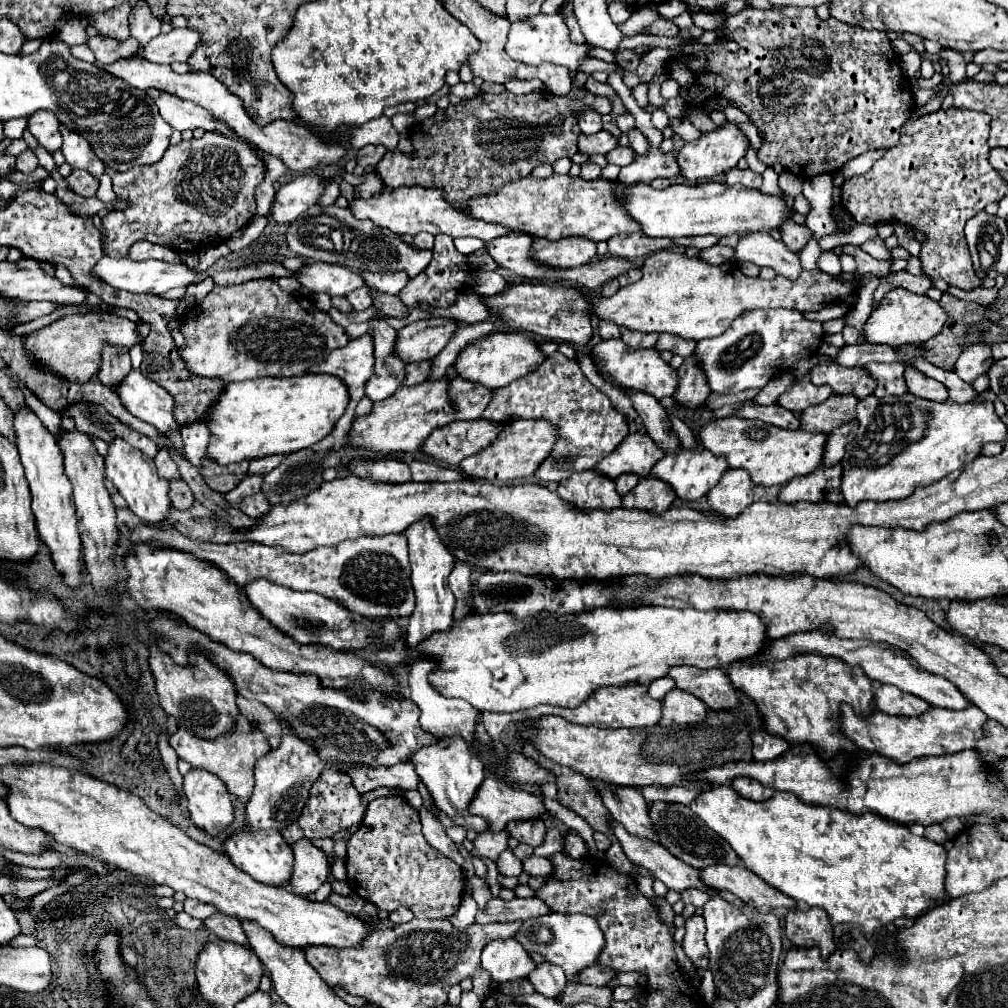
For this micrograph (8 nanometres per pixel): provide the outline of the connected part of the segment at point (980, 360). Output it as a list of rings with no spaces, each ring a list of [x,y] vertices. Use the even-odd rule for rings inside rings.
[[[985,343],[971,345],[971,347],[967,347],[967,349],[961,353],[961,357],[957,359],[957,363],[955,363],[955,373],[957,373],[963,381],[973,383],[975,377],[979,377],[979,375],[983,375],[983,373],[989,371],[991,361],[993,361],[993,357],[991,357],[991,347],[989,347],[989,345],[985,345]]]

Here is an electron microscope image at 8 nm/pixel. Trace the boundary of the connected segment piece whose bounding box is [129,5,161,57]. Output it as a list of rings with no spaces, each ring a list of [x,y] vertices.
[[[137,5],[137,9],[133,9],[129,17],[129,31],[131,31],[131,37],[139,41],[137,55],[141,57],[145,45],[161,33],[161,21],[153,17],[149,9],[145,9],[145,5]]]

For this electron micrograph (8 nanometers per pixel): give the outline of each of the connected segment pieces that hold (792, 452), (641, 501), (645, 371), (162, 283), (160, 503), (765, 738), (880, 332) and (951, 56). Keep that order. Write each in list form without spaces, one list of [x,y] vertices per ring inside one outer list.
[[[739,417],[715,419],[699,433],[699,441],[713,455],[725,455],[729,467],[747,469],[755,485],[785,485],[793,477],[809,475],[823,465],[825,455],[825,433],[805,433],[805,431],[789,431],[773,425],[765,425],[763,421],[745,421]]]
[[[645,477],[637,483],[633,491],[623,497],[623,507],[637,507],[653,513],[663,513],[667,507],[673,505],[673,501],[673,489],[669,489],[665,481],[659,481],[657,477]]]
[[[609,339],[593,345],[593,359],[599,371],[607,373],[617,385],[625,389],[637,389],[653,395],[655,399],[671,397],[677,391],[677,371],[659,357],[657,349],[629,349],[621,339]]]
[[[101,257],[97,267],[93,269],[93,273],[97,277],[101,277],[105,283],[113,285],[115,289],[125,289],[129,293],[151,293],[151,295],[161,295],[169,289],[175,287],[189,287],[193,283],[199,281],[199,271],[195,271],[193,267],[187,267],[183,263],[165,263],[165,261],[131,261],[129,257],[123,259],[111,259],[111,257]]]
[[[115,437],[109,443],[109,451],[105,455],[105,479],[109,479],[119,489],[119,493],[127,501],[129,509],[135,515],[139,515],[143,521],[159,523],[159,521],[163,521],[167,517],[169,505],[171,505],[169,495],[167,495],[169,481],[165,481],[165,479],[159,477],[157,467],[153,465],[153,459],[151,457],[147,457],[141,451],[137,451],[135,447],[131,447],[121,437]]]
[[[767,731],[751,733],[751,741],[753,741],[753,759],[757,761],[769,761],[789,749],[789,743],[783,737],[771,735]]]
[[[897,287],[883,297],[877,309],[873,309],[863,329],[865,329],[867,341],[875,345],[891,345],[891,347],[899,347],[905,343],[923,345],[943,329],[945,321],[947,321],[947,313],[937,301],[931,301],[927,295],[917,295]]]
[[[943,47],[943,49],[937,53],[937,57],[947,61],[949,69],[951,69],[951,73],[949,73],[949,81],[955,83],[955,81],[961,81],[961,79],[965,77],[965,59],[963,59],[963,55],[961,55],[959,51],[945,49],[945,47]]]

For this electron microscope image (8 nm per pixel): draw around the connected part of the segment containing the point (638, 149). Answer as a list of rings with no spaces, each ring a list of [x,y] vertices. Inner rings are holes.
[[[633,127],[633,129],[627,133],[627,139],[629,139],[629,145],[633,147],[633,151],[635,151],[637,155],[645,155],[645,153],[649,151],[649,143],[647,143],[645,135],[643,135],[637,127]]]

